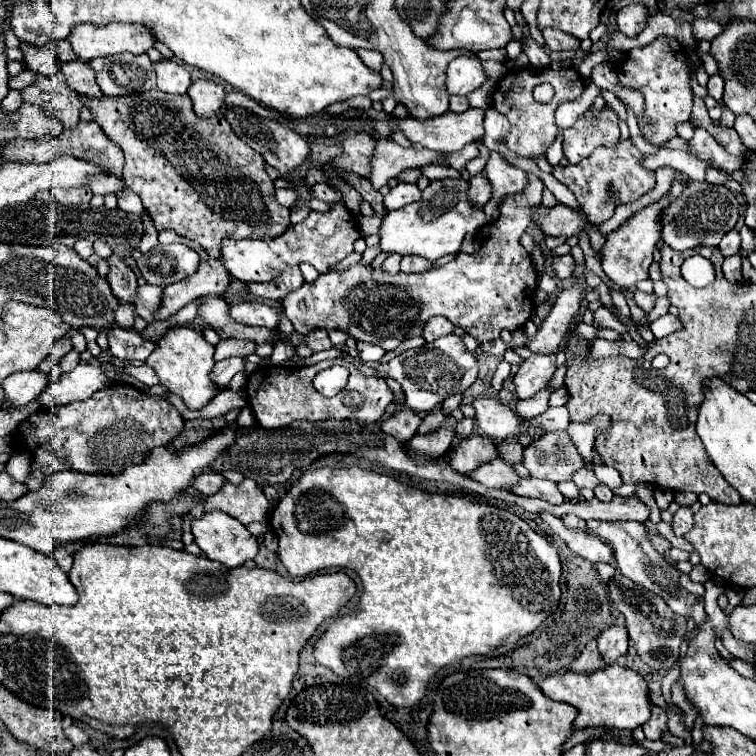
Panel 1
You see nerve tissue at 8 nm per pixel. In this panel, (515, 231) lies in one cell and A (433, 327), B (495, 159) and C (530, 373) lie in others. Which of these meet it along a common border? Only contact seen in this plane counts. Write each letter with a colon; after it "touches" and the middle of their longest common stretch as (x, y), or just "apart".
A: touches (436, 315)
B: touches (515, 192)
C: apart

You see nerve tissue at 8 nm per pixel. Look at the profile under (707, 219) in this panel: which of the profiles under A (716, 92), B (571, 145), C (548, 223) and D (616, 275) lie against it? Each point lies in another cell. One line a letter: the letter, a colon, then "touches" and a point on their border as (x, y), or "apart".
A: apart
B: apart
C: apart
D: touches (663, 207)

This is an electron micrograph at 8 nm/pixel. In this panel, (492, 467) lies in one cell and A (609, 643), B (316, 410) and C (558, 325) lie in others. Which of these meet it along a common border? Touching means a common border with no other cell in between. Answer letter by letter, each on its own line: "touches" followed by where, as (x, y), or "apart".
A: apart
B: apart
C: apart

